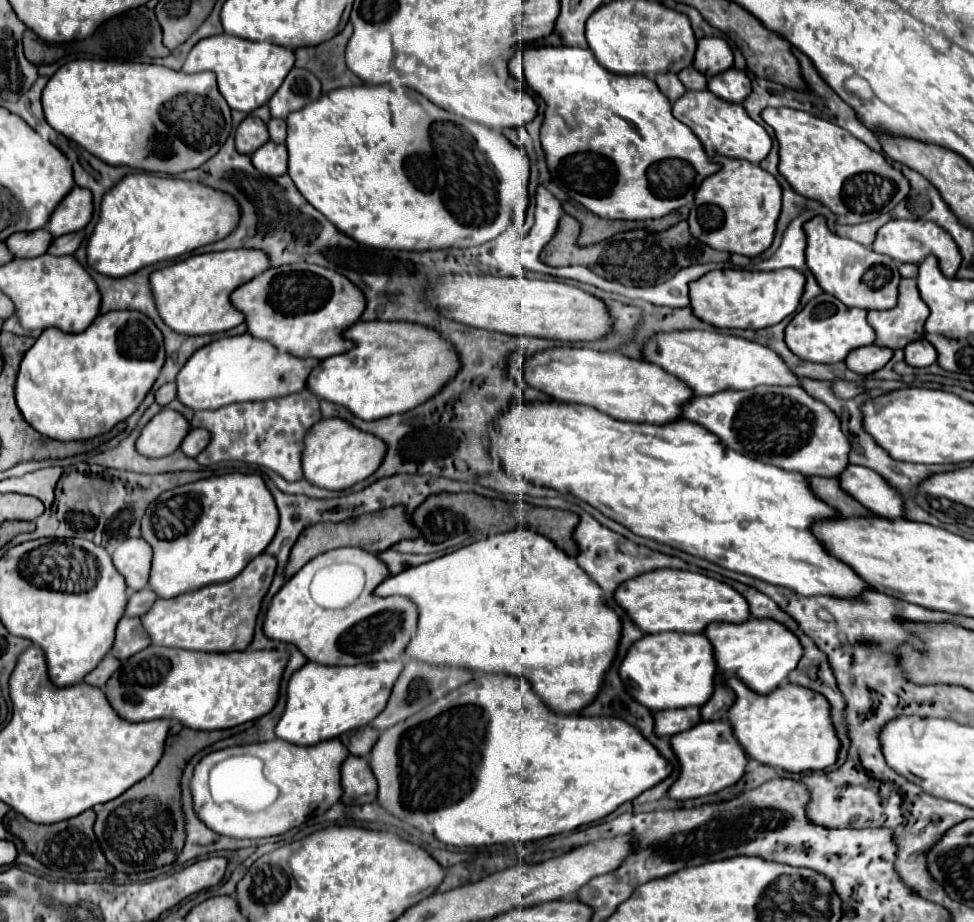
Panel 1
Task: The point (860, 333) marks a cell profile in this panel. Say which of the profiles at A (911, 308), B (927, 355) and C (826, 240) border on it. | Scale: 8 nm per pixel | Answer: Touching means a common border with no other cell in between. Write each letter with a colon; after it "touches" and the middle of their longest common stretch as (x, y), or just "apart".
A: touches (871, 326)
B: apart
C: touches (843, 303)

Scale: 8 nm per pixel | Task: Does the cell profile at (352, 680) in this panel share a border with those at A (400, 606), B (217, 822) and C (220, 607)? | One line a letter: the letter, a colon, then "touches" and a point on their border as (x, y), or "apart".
A: touches (353, 665)
B: touches (303, 745)
C: apart

